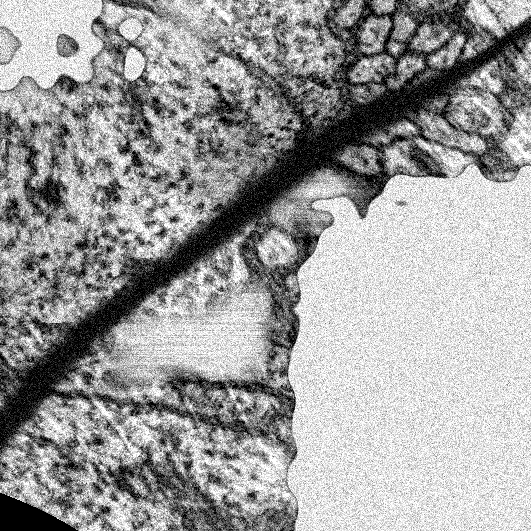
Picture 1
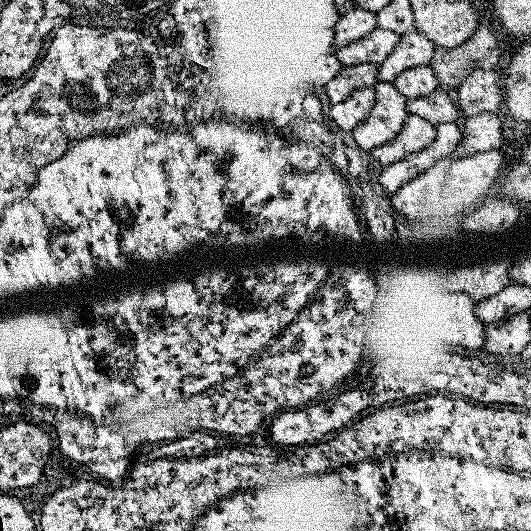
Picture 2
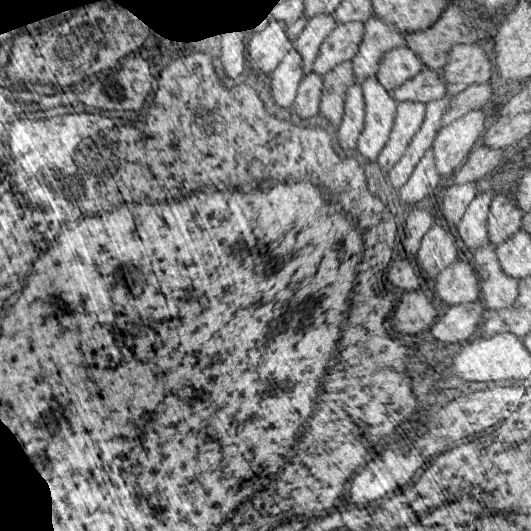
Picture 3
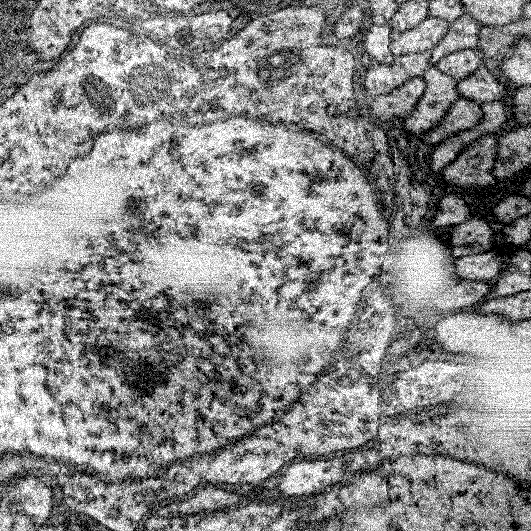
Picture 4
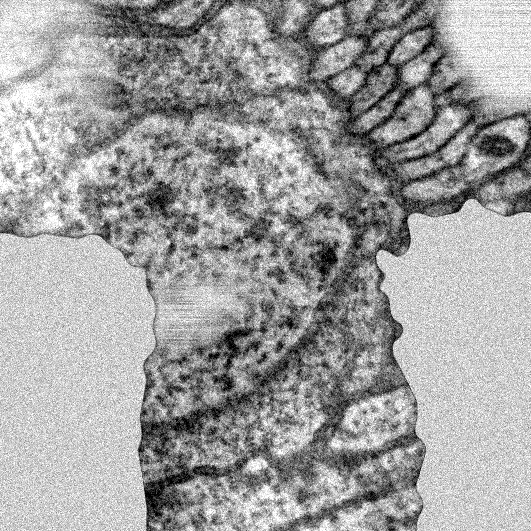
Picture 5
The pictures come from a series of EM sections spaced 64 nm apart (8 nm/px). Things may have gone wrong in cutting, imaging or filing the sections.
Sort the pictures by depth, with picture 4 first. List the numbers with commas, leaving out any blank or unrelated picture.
4, 2, 3, 1, 5

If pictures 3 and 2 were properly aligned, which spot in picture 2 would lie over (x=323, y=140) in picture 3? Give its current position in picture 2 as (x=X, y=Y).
(x=308, y=111)

